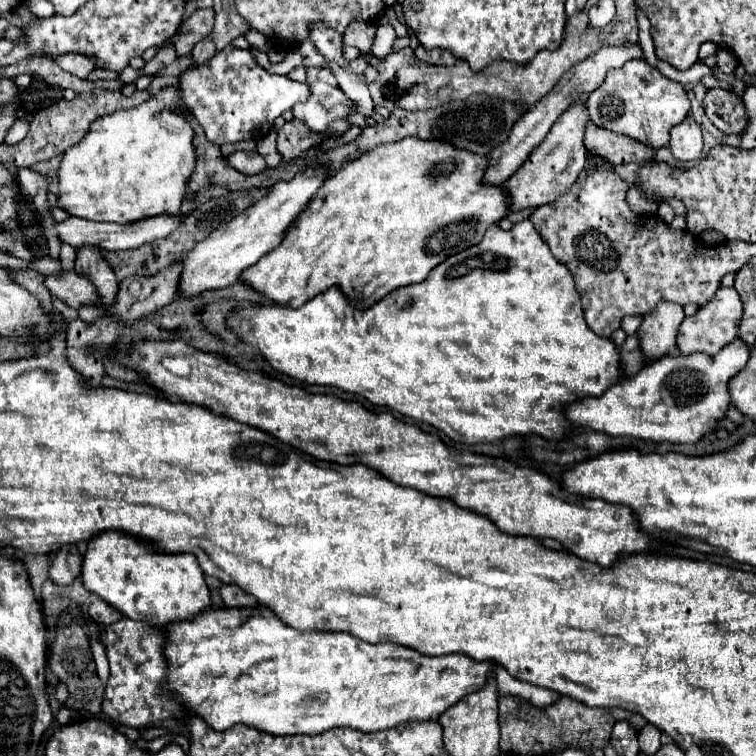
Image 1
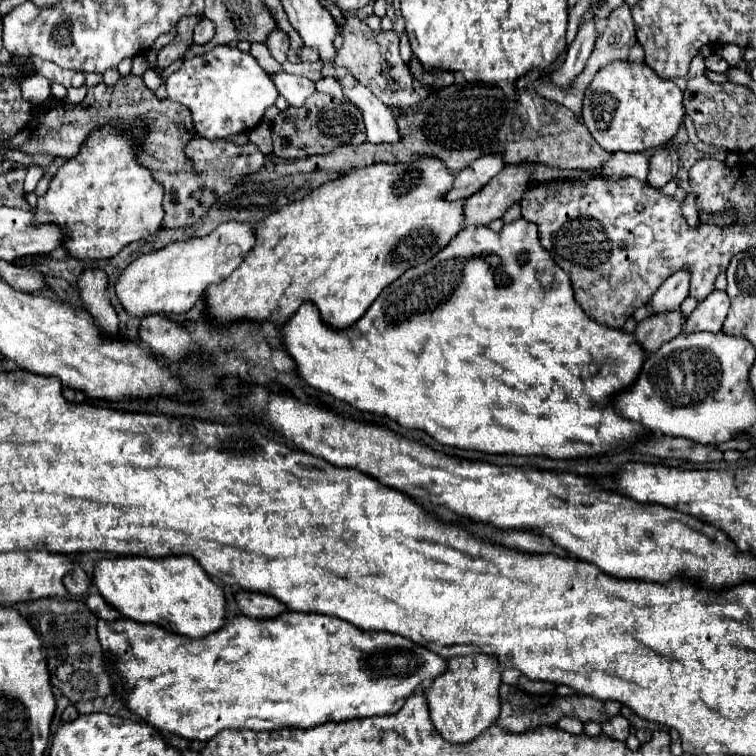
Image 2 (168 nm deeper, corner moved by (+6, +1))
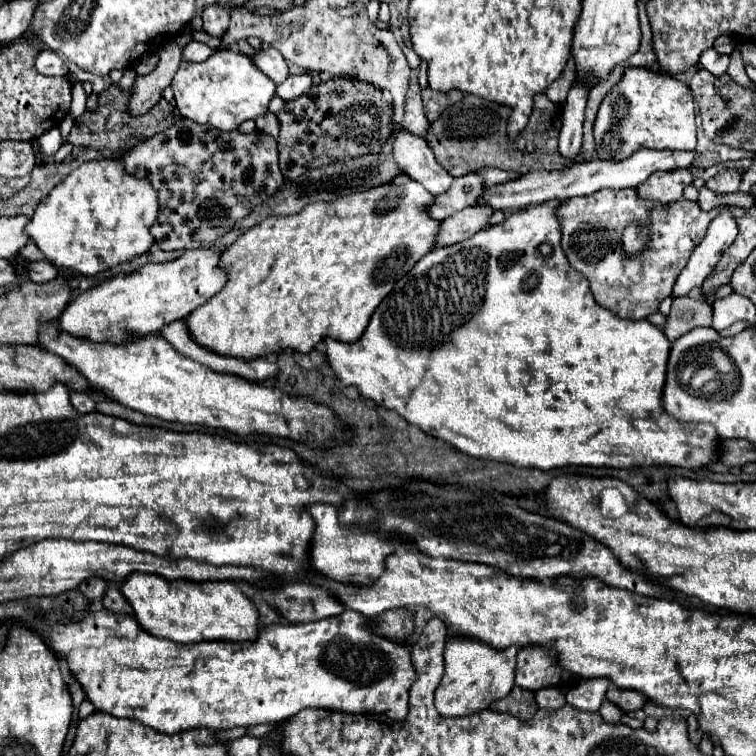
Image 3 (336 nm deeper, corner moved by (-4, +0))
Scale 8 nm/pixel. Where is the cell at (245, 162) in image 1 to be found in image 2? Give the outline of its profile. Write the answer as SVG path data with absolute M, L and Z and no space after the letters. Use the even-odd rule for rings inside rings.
M194 136L188 142L188 148L184 148L184 152L188 152L192 168L186 168L184 172L164 172L164 174L158 174L158 170L152 172L154 178L164 186L162 228L168 230L186 228L200 222L212 208L212 194L222 196L232 192L232 188L236 188L246 176L256 174L266 162L266 156L252 142L238 146L226 140L208 140L202 136Z

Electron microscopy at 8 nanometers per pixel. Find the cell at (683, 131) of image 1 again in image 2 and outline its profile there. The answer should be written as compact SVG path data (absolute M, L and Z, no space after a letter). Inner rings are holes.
M670 148L670 152L658 152L650 158L650 172L646 182L652 188L662 188L664 184L668 184L678 172L678 152L674 148Z

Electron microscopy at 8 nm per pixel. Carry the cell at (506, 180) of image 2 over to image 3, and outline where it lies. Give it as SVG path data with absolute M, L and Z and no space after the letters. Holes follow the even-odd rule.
M472 205L466 207L450 217L446 217L442 221L442 233L438 235L438 247L444 245L452 245L464 239L470 239L472 235L476 235L480 229L490 225L490 217L492 217L494 209L490 205Z

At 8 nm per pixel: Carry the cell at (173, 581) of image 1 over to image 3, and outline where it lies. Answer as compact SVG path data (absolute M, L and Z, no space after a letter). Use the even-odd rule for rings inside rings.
M132 573L120 585L122 595L134 609L138 623L154 637L196 643L196 641L248 641L258 631L258 613L250 599L232 581L166 581L158 575Z

